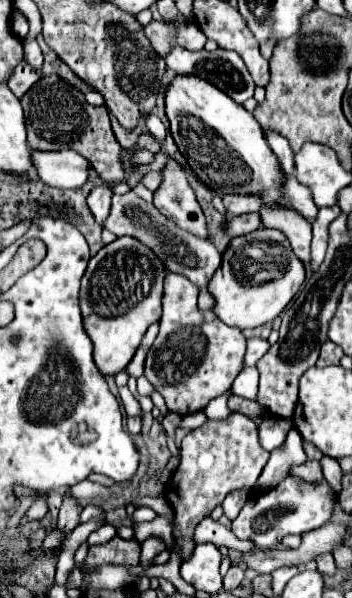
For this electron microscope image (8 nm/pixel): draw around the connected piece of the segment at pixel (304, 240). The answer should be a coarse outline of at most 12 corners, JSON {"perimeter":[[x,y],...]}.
{"perimeter":[[280,204],[262,208],[264,228],[286,234],[294,254],[308,266],[310,222]]}

